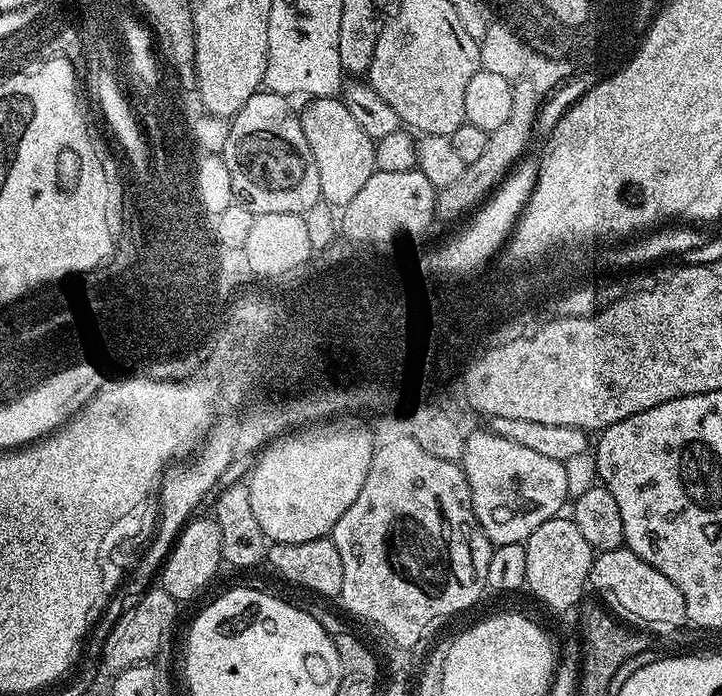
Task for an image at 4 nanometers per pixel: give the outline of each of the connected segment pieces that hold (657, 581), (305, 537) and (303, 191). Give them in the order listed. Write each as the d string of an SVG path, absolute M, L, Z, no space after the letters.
M626 546L599 553L592 561L588 582L591 591L596 591L601 596L599 599L625 621L635 622L640 626L659 626L664 630L680 630L689 623L686 598L682 598L678 586L674 586L674 582L670 582L666 574L658 574L658 570L650 566L650 562L638 558L638 554L634 554Z
M348 428L345 432L318 432L322 430L312 430L307 434L289 434L283 439L278 439L269 444L255 457L252 473L246 477L246 483L250 490L250 507L254 510L254 519L258 526L262 526L262 534L272 544L293 544L294 542L310 542L311 540L323 540L331 533L332 527L346 514L346 509L350 507L350 502L358 498L358 490L362 490L362 482L366 482L366 470L370 470L372 461L373 445L360 440L360 432L356 428Z
M267 90L256 92L231 117L230 134L226 134L222 153L225 160L223 171L228 174L228 184L236 195L233 197L258 216L302 214L322 199L318 182L318 162L314 162L314 154L310 154L310 142L306 142L306 134L302 134L297 109L292 109L288 104L291 103L287 96Z

